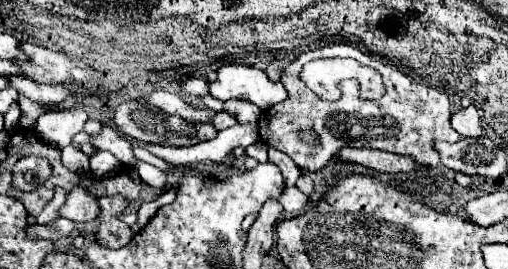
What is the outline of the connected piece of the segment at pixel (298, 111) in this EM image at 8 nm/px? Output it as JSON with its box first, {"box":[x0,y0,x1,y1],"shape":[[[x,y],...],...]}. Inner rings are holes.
{"box":[259,42,459,172],"shape":[[[345,42],[315,48],[315,50],[309,50],[301,56],[297,56],[293,62],[289,62],[283,68],[281,82],[287,88],[289,98],[271,106],[267,112],[261,114],[261,118],[259,118],[261,140],[265,144],[281,148],[281,152],[285,152],[299,168],[309,170],[309,172],[317,172],[327,162],[331,162],[333,156],[343,146],[355,146],[355,148],[365,146],[365,148],[395,152],[395,154],[413,158],[415,164],[421,164],[425,168],[435,168],[439,164],[439,154],[431,146],[433,140],[447,140],[447,142],[459,140],[459,134],[449,124],[451,110],[449,110],[447,94],[443,94],[435,88],[429,88],[425,84],[417,84],[413,78],[407,78],[407,74],[399,72],[395,66],[369,58],[361,50],[357,50]],[[329,56],[349,56],[349,58],[357,58],[361,62],[367,62],[367,64],[379,68],[383,74],[385,94],[379,100],[341,98],[337,102],[329,102],[329,100],[319,98],[315,92],[311,92],[299,80],[299,72],[303,68],[303,64],[307,64],[309,60],[329,58]],[[299,128],[313,128],[319,136],[319,144],[309,146],[309,144],[301,142],[297,136]]]}

